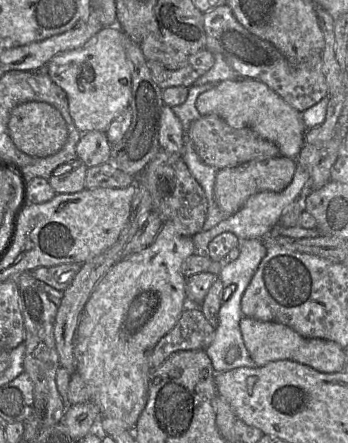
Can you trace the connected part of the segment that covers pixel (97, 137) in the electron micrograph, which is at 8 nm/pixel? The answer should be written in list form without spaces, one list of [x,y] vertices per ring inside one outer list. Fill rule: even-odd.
[[[88,131],[81,134],[76,146],[77,158],[87,167],[94,167],[107,163],[111,159],[112,145],[105,132]]]

